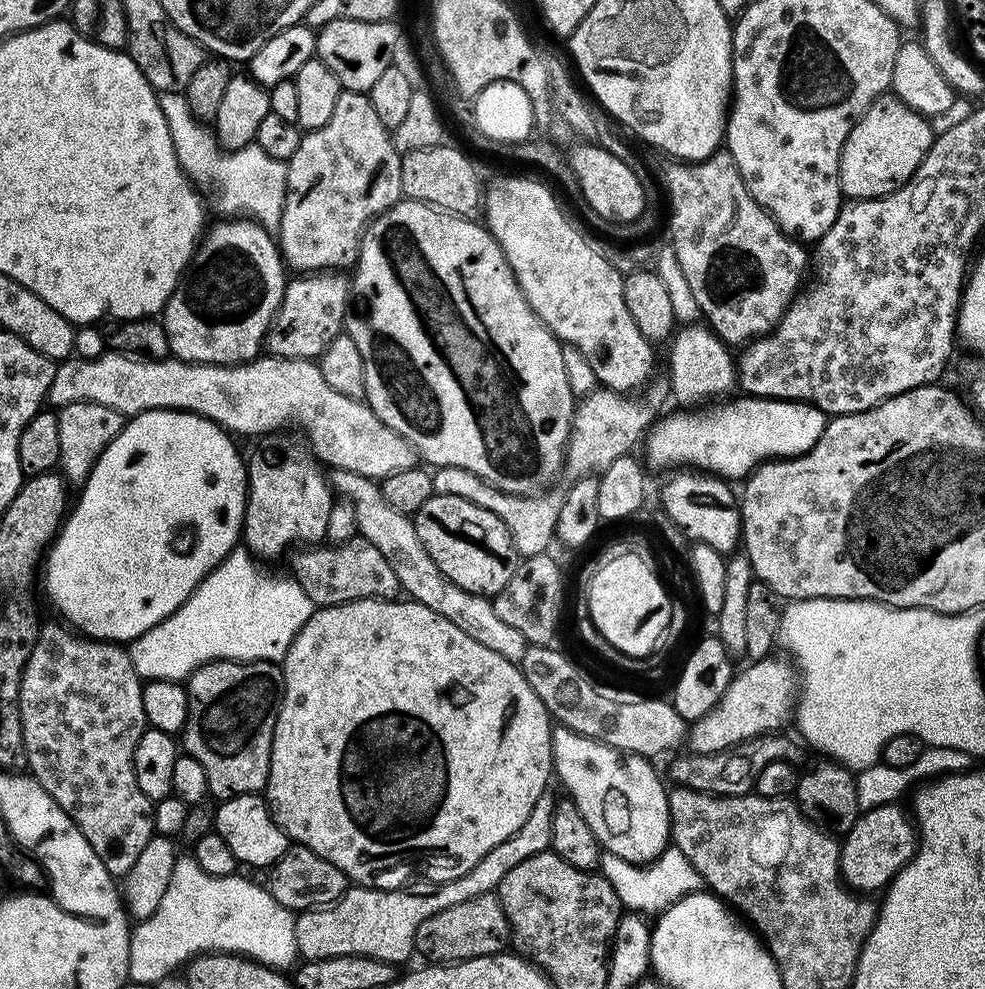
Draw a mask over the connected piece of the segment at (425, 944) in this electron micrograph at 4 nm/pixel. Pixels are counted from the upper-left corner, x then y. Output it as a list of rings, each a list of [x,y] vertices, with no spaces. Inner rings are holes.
[[[487,892],[477,898],[467,899],[436,915],[431,915],[418,926],[414,950],[429,963],[456,963],[474,957],[501,953],[511,937],[511,928],[495,893]]]

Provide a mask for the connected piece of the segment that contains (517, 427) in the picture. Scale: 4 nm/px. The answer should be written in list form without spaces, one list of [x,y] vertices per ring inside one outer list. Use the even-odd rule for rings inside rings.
[[[401,198],[390,210],[377,216],[363,233],[354,265],[356,277],[351,277],[350,288],[355,295],[357,292],[364,299],[364,308],[368,313],[365,316],[352,314],[346,320],[346,334],[354,338],[364,359],[366,386],[363,399],[374,410],[377,418],[411,442],[417,453],[429,460],[429,465],[436,468],[462,466],[462,470],[478,474],[478,478],[490,482],[490,486],[498,486],[498,490],[503,492],[515,496],[539,496],[551,489],[548,487],[559,478],[560,472],[562,476],[565,471],[568,433],[572,430],[574,395],[566,376],[561,341],[540,321],[538,314],[532,312],[506,262],[504,251],[487,227],[480,222],[475,224],[472,221],[475,219],[467,215],[451,210],[443,212],[440,208],[432,207],[436,206],[423,200]]]

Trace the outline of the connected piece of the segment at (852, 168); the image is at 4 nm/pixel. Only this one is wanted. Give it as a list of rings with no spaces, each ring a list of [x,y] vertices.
[[[895,94],[879,96],[850,130],[840,155],[840,190],[849,201],[873,200],[898,190],[918,170],[930,150],[934,129],[929,117],[915,112]]]

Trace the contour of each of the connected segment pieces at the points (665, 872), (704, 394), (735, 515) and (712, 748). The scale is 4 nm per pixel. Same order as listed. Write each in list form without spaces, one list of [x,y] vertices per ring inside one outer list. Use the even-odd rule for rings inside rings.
[[[674,846],[665,848],[663,854],[649,865],[634,865],[613,852],[603,851],[600,855],[599,871],[614,886],[621,905],[627,911],[648,916],[663,912],[682,897],[699,891],[703,885],[698,872],[690,866],[686,856]]]
[[[700,322],[685,323],[671,337],[672,349],[668,352],[668,373],[670,392],[680,406],[696,406],[708,402],[711,396],[724,398],[728,391],[738,384],[738,368],[731,356],[729,345],[725,344],[711,328]]]
[[[680,470],[661,486],[659,507],[686,533],[689,541],[705,544],[722,554],[732,554],[742,541],[738,496],[732,493],[731,486],[727,479],[707,471]]]
[[[769,658],[766,660],[757,660],[749,663],[749,668],[744,668],[735,673],[732,681],[725,693],[722,694],[719,702],[713,706],[709,712],[699,720],[695,721],[687,729],[686,744],[692,752],[698,754],[714,754],[715,752],[724,752],[728,748],[734,747],[736,744],[742,743],[755,736],[766,736],[776,734],[781,731],[780,728],[784,723],[789,723],[790,717],[794,712],[794,705],[798,699],[798,672],[795,667],[787,659],[776,660],[777,658]]]

